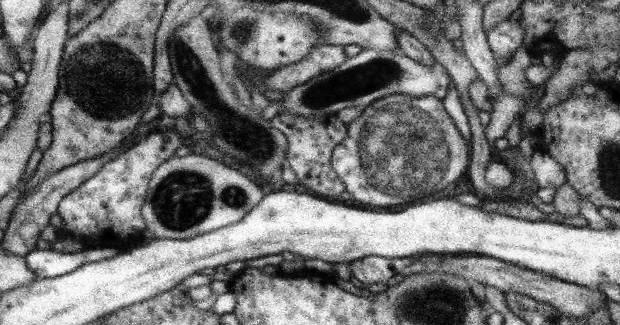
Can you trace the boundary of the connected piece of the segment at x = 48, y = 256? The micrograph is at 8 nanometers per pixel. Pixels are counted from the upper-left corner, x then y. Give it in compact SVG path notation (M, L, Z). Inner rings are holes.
M53 245L51 249L36 247L25 256L25 259L28 268L36 274L36 277L48 278L70 273L90 261L115 257L118 252L119 248L98 246L88 249L88 251L64 253Z

